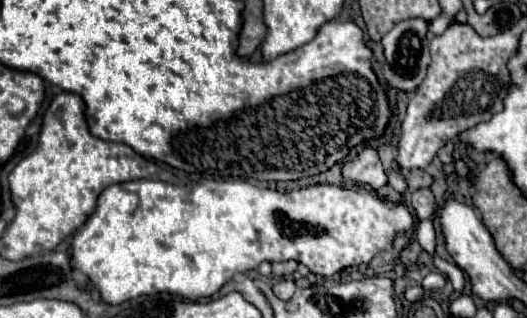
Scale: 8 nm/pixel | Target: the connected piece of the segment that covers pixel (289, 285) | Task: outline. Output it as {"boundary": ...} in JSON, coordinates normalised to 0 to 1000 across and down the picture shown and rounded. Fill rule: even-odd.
{"boundary":[[[528,881],[520,899],[516,899],[516,912],[520,912],[520,925],[531,937],[531,943],[546,943],[546,937],[554,937],[554,925],[558,925],[558,912],[562,912],[562,893],[554,887],[554,881]]]}

